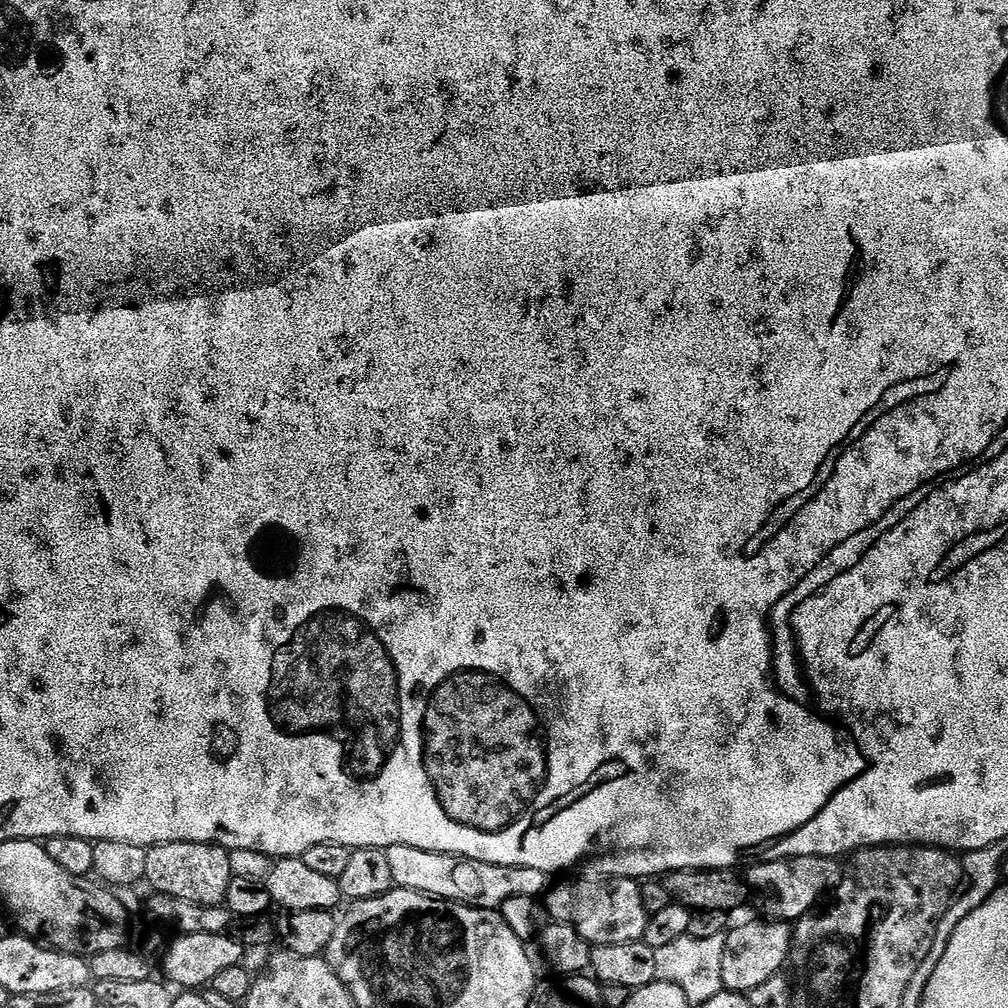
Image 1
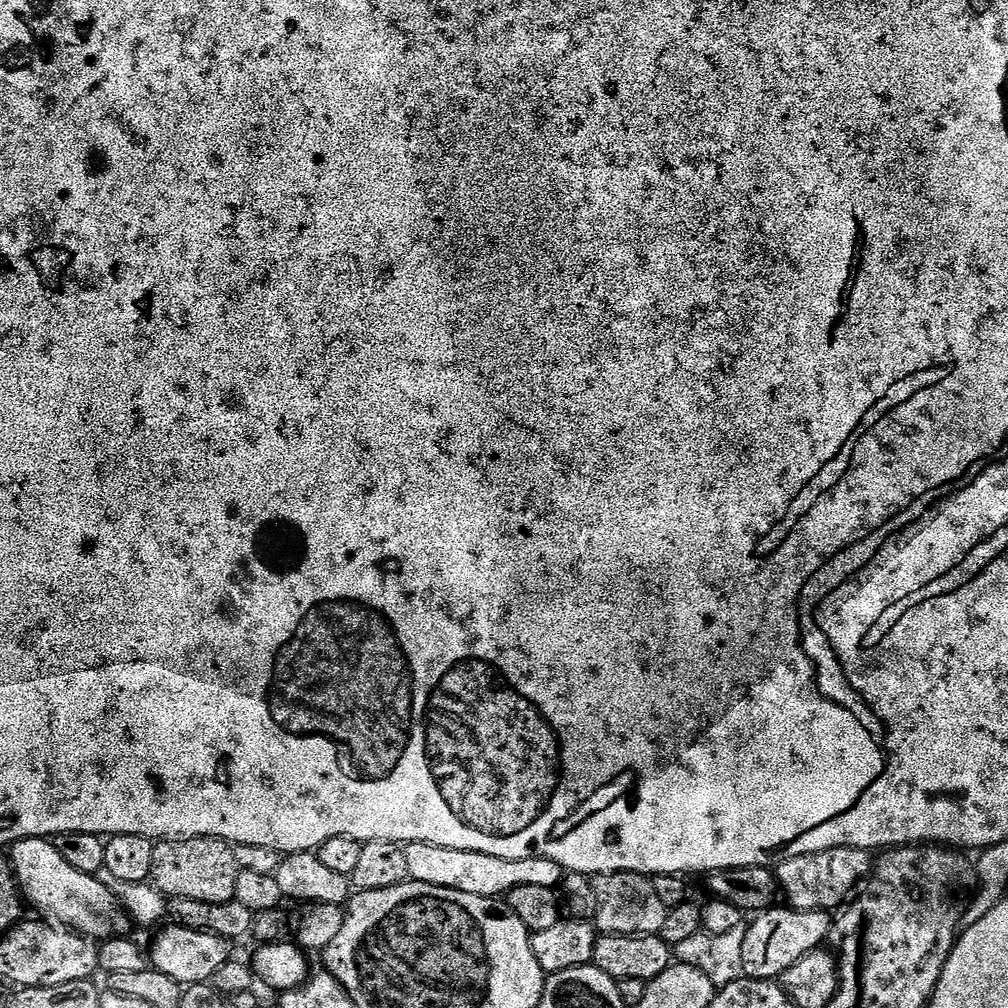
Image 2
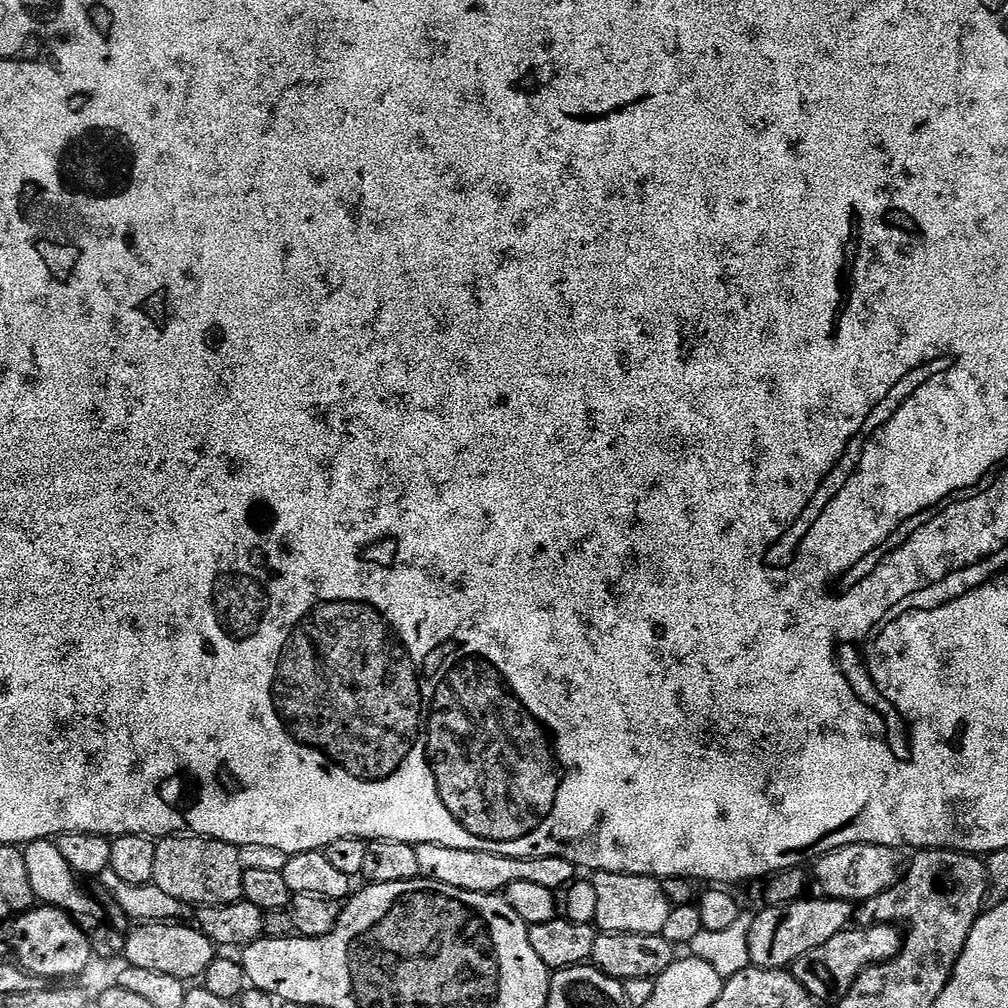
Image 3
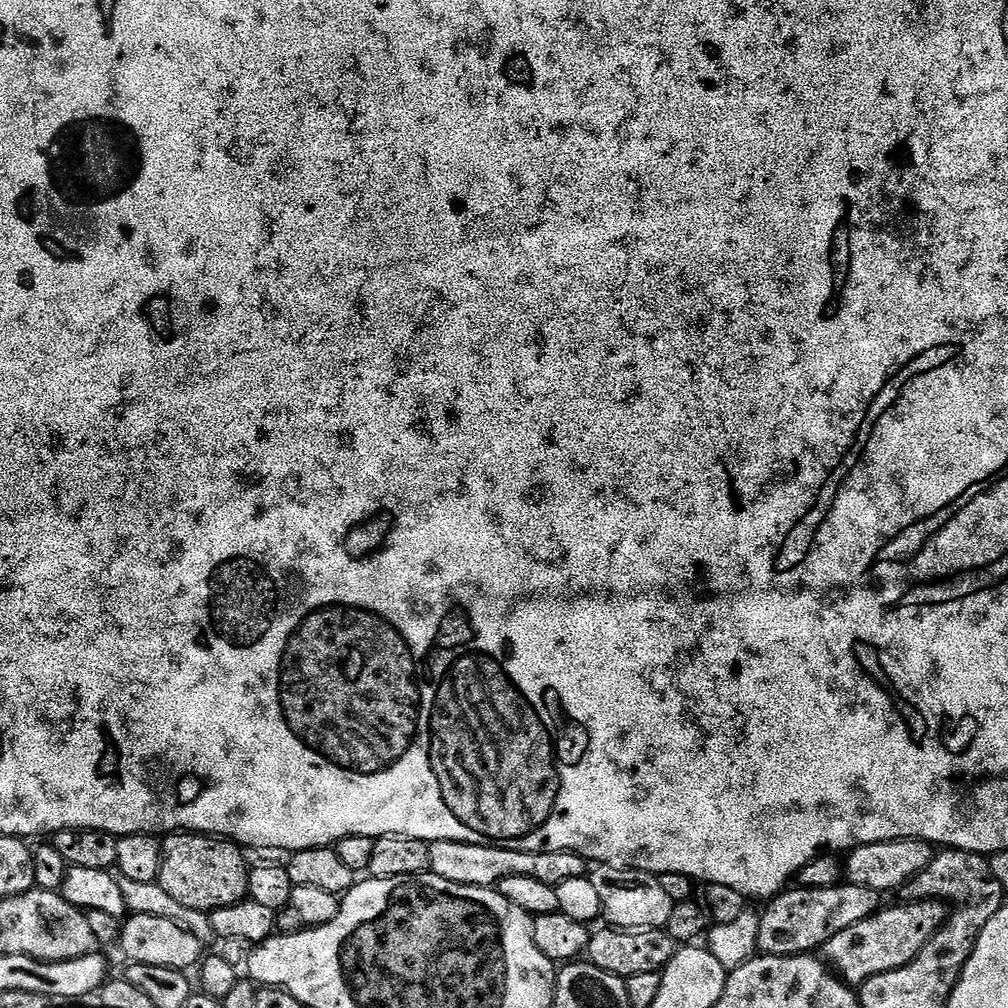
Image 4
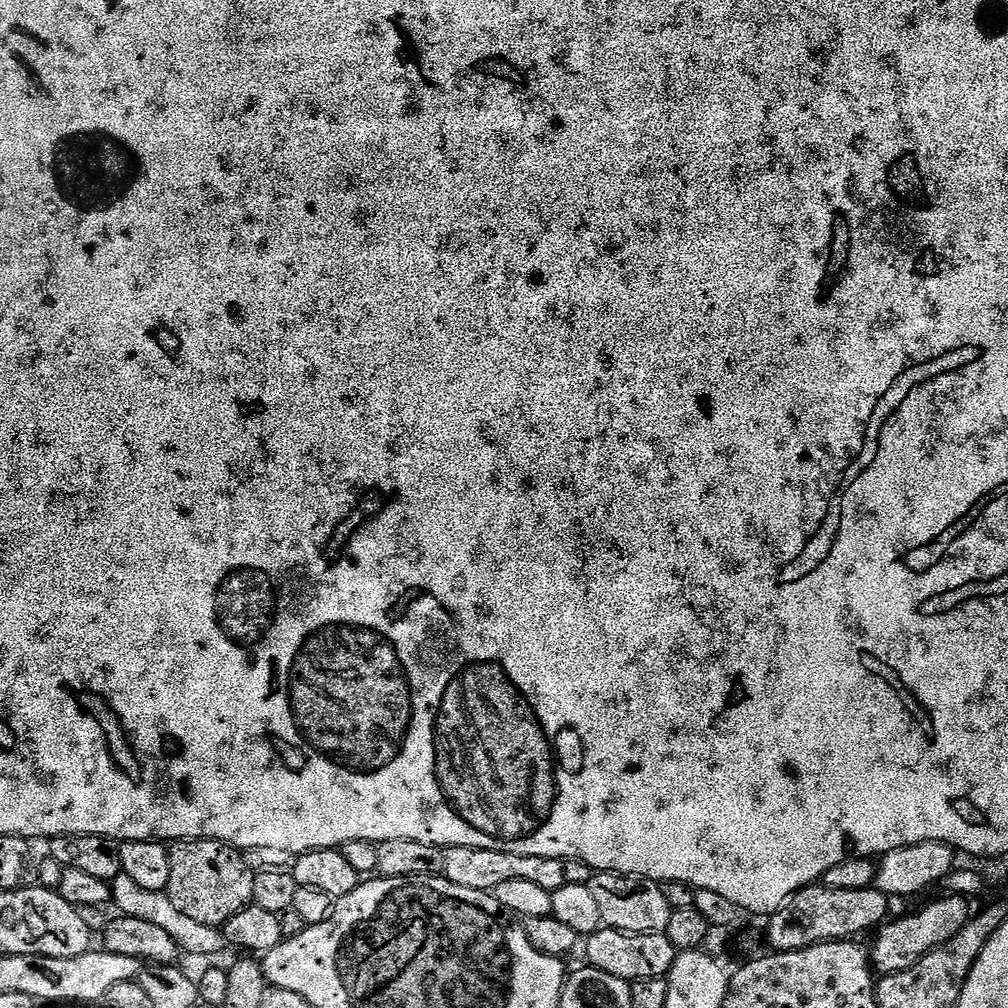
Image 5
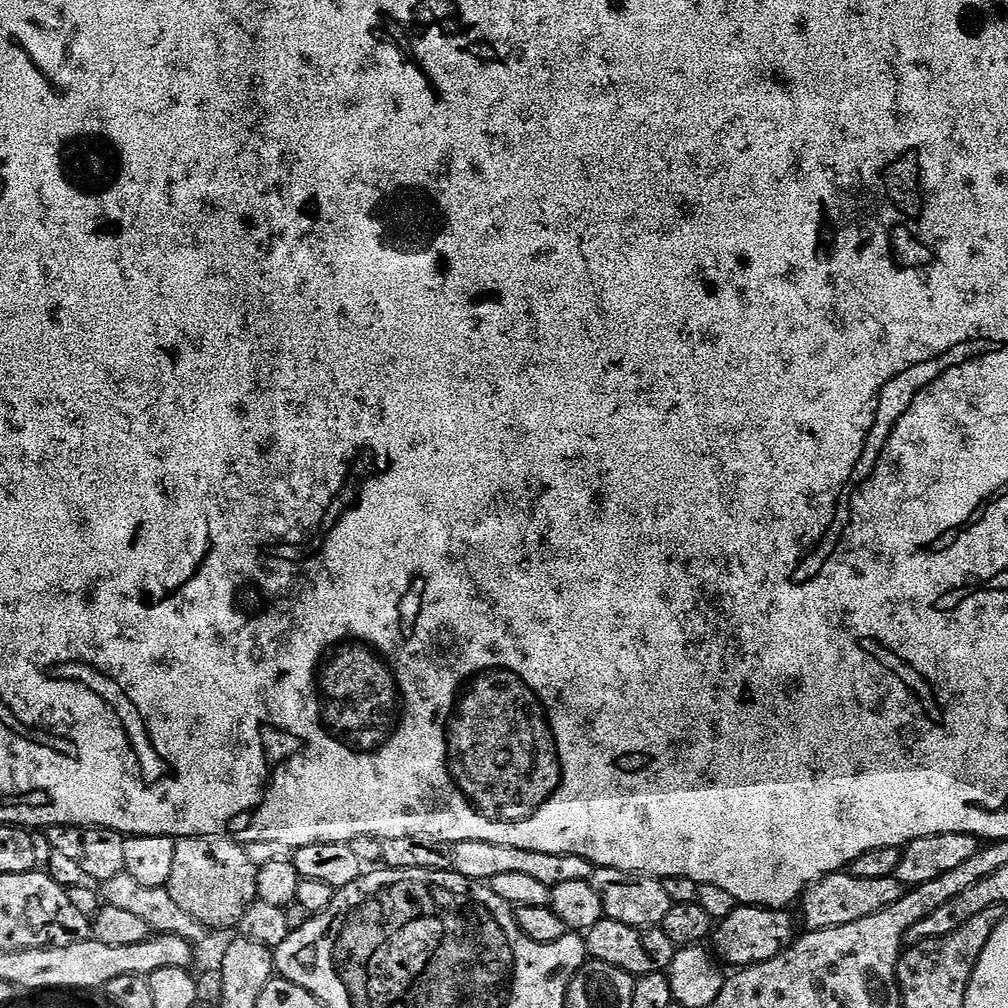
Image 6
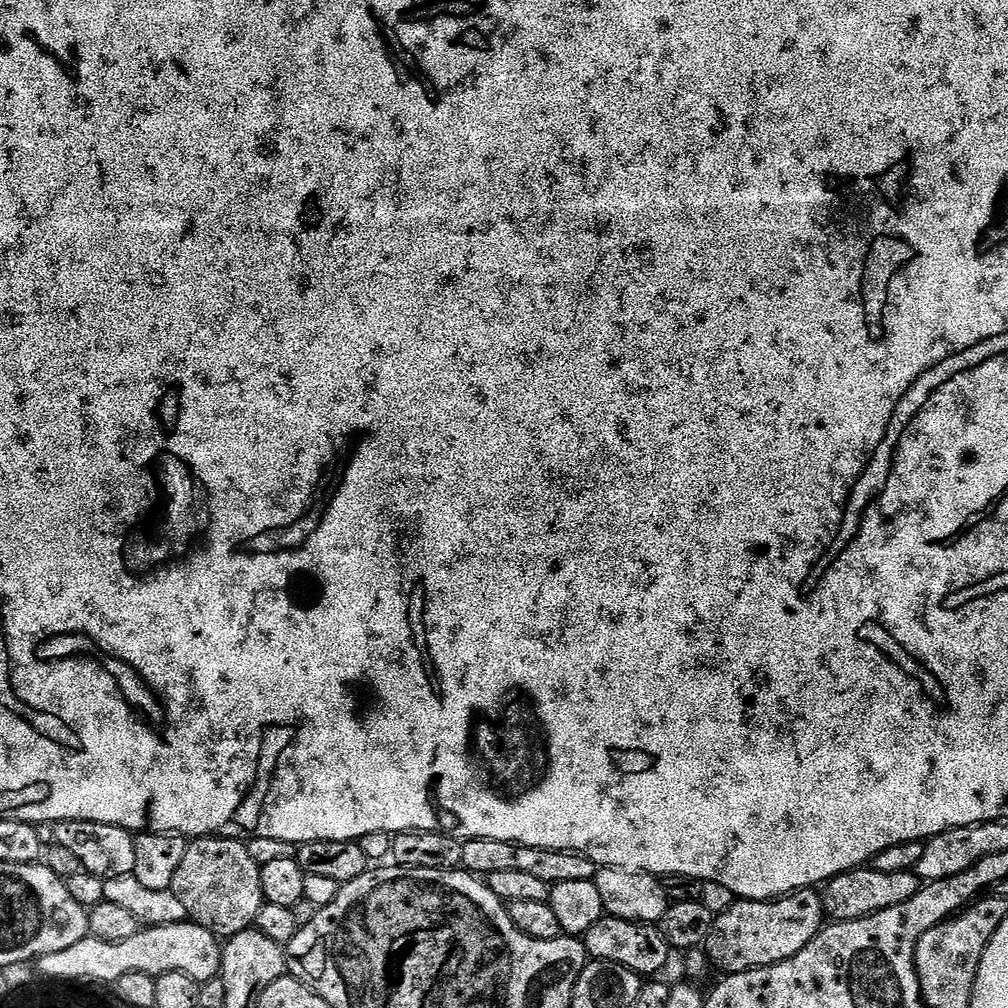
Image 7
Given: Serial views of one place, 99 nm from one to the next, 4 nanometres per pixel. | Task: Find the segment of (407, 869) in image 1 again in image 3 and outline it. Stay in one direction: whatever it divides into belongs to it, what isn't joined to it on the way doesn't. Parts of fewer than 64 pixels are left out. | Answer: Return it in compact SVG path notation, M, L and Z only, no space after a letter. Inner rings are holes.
M437 844L415 845L418 854L418 870L425 880L442 882L446 886L454 886L458 890L467 892L499 893L510 882L534 882L537 886L546 886L553 890L567 889L568 885L577 879L578 869L566 858L547 856L523 860L499 856L489 852L475 852L474 850L454 850L450 846Z

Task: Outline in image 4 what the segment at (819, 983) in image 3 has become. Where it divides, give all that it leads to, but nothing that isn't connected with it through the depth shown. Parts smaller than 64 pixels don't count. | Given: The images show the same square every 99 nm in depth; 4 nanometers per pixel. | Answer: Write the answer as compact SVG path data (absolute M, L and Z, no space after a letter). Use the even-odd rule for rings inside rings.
M939 898L923 899L912 900L909 904L896 904L893 908L881 907L870 918L862 918L862 922L854 922L854 926L846 926L846 930L834 934L834 938L830 938L822 949L823 959L830 965L831 971L845 984L859 986L878 974L886 974L914 962L914 958L922 954L922 946L926 946L926 942L930 942L930 938L934 938L934 934L938 934L938 930L947 922L950 911L949 905Z

